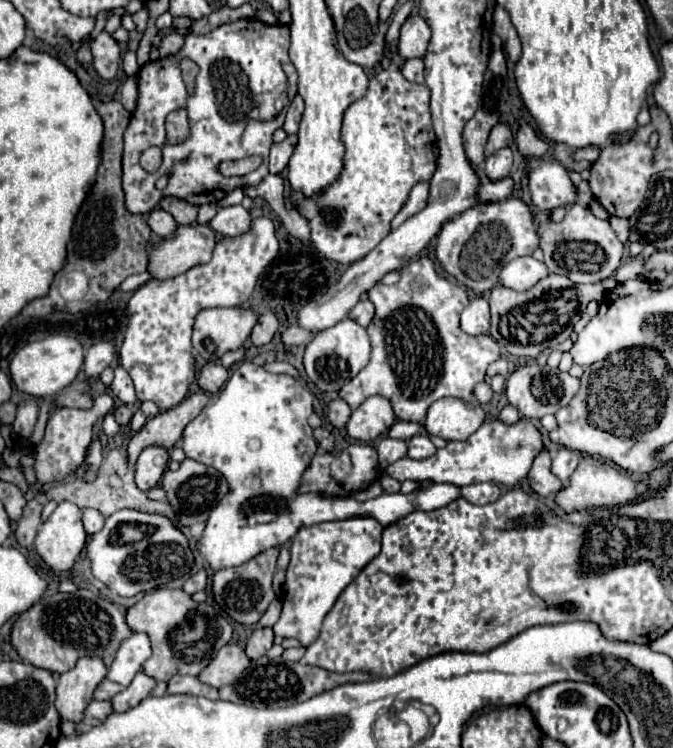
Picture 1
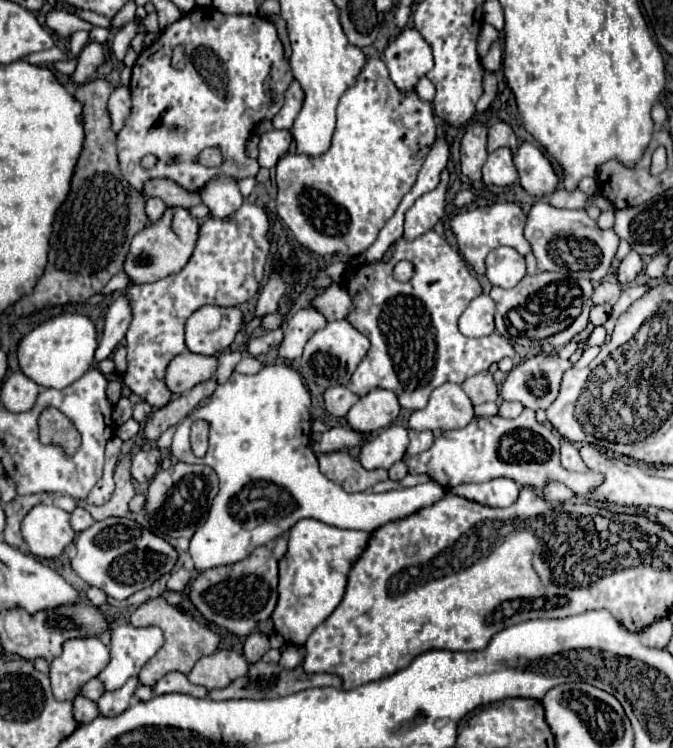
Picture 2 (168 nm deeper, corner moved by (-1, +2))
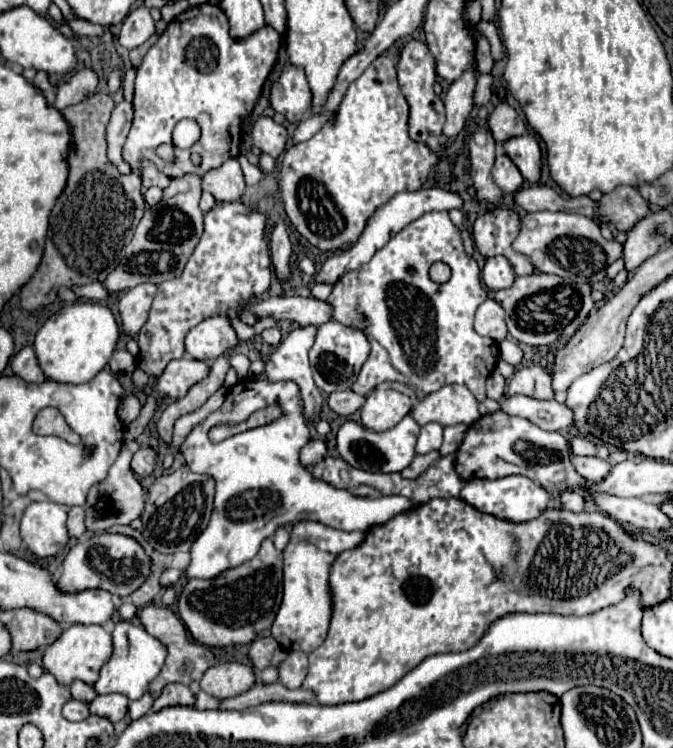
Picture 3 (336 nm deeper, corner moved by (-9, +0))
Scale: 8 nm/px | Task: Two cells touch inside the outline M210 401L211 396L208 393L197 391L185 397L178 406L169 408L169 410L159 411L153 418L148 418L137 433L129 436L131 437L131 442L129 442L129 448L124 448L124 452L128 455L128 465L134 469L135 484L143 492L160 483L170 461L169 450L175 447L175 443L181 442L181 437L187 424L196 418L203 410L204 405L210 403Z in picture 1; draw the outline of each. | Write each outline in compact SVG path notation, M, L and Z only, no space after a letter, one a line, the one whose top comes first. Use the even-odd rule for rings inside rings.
M197 391L169 410L159 411L153 418L148 418L137 433L131 434L129 448L124 452L128 455L128 465L132 469L137 457L148 446L161 446L171 450L175 443L181 442L183 431L203 410L204 405L211 401L211 396L205 391Z
M148 446L141 451L134 466L135 484L143 492L160 483L170 461L170 453L161 446Z

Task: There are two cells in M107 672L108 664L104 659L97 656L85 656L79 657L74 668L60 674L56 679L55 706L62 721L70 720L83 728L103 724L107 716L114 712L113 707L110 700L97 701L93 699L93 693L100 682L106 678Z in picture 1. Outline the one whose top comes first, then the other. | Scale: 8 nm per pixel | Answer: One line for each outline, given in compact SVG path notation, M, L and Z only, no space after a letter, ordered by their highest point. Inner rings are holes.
M97 656L79 657L75 667L56 679L55 706L62 721L70 720L79 727L94 690L106 678L108 664Z
M91 700L82 718L83 728L93 727L98 724L103 724L107 716L111 715L113 707L110 700L97 701Z

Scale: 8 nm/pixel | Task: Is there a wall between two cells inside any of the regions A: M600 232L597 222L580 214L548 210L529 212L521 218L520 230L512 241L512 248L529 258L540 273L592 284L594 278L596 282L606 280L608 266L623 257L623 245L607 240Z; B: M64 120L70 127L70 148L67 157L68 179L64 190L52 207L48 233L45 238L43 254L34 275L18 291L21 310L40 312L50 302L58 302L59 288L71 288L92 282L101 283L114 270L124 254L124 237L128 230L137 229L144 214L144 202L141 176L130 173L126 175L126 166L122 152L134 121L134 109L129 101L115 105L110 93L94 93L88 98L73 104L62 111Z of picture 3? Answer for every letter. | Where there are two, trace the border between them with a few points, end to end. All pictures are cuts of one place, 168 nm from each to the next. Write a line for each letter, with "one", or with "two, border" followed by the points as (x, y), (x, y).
A: one
B: two, border (115, 105), (106, 124), (106, 156), (125, 175)

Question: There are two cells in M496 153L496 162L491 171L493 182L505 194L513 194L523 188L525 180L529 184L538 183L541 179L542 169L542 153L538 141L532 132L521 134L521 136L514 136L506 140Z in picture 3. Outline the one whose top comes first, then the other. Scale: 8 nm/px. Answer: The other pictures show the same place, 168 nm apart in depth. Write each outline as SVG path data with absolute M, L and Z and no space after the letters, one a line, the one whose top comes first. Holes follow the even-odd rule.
M532 132L514 136L514 138L506 140L499 148L514 162L529 184L539 182L543 166L542 153Z
M498 150L496 153L496 162L491 171L493 182L505 194L513 194L523 188L525 178L523 178L520 170L510 160L508 155L503 150Z

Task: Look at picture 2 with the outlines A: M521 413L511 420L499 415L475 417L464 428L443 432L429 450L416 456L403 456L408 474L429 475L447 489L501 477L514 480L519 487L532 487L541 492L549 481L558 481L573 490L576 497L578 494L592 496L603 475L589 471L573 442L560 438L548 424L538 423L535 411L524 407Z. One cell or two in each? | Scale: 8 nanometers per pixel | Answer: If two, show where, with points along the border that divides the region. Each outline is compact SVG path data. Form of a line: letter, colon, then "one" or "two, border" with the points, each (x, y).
A: two, border (560, 438), (558, 450), (560, 464), (572, 471), (587, 470)

